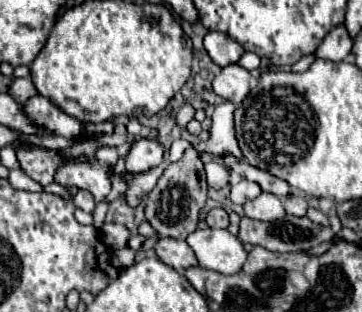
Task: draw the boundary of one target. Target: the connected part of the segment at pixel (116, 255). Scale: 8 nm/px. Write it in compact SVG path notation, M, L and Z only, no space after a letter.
M125 247L121 250L116 250L112 253L112 264L116 268L123 270L135 262L135 252L129 247Z

